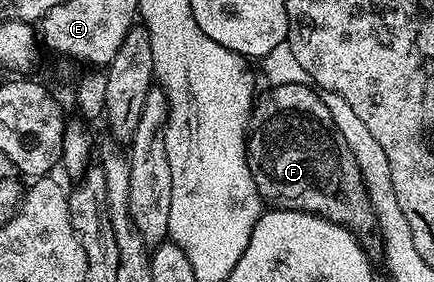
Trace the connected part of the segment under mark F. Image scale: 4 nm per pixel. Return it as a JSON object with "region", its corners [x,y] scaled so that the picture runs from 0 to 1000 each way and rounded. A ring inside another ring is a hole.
{"region":[[[705,291],[618,305],[606,340],[585,355],[569,440],[569,582],[592,656],[592,684],[608,723],[657,748],[714,748],[765,791],[827,812],[850,777],[846,681],[827,617],[827,589],[795,493],[770,450],[737,326]],[[744,635],[783,635],[781,667],[765,691],[744,691]]]}

